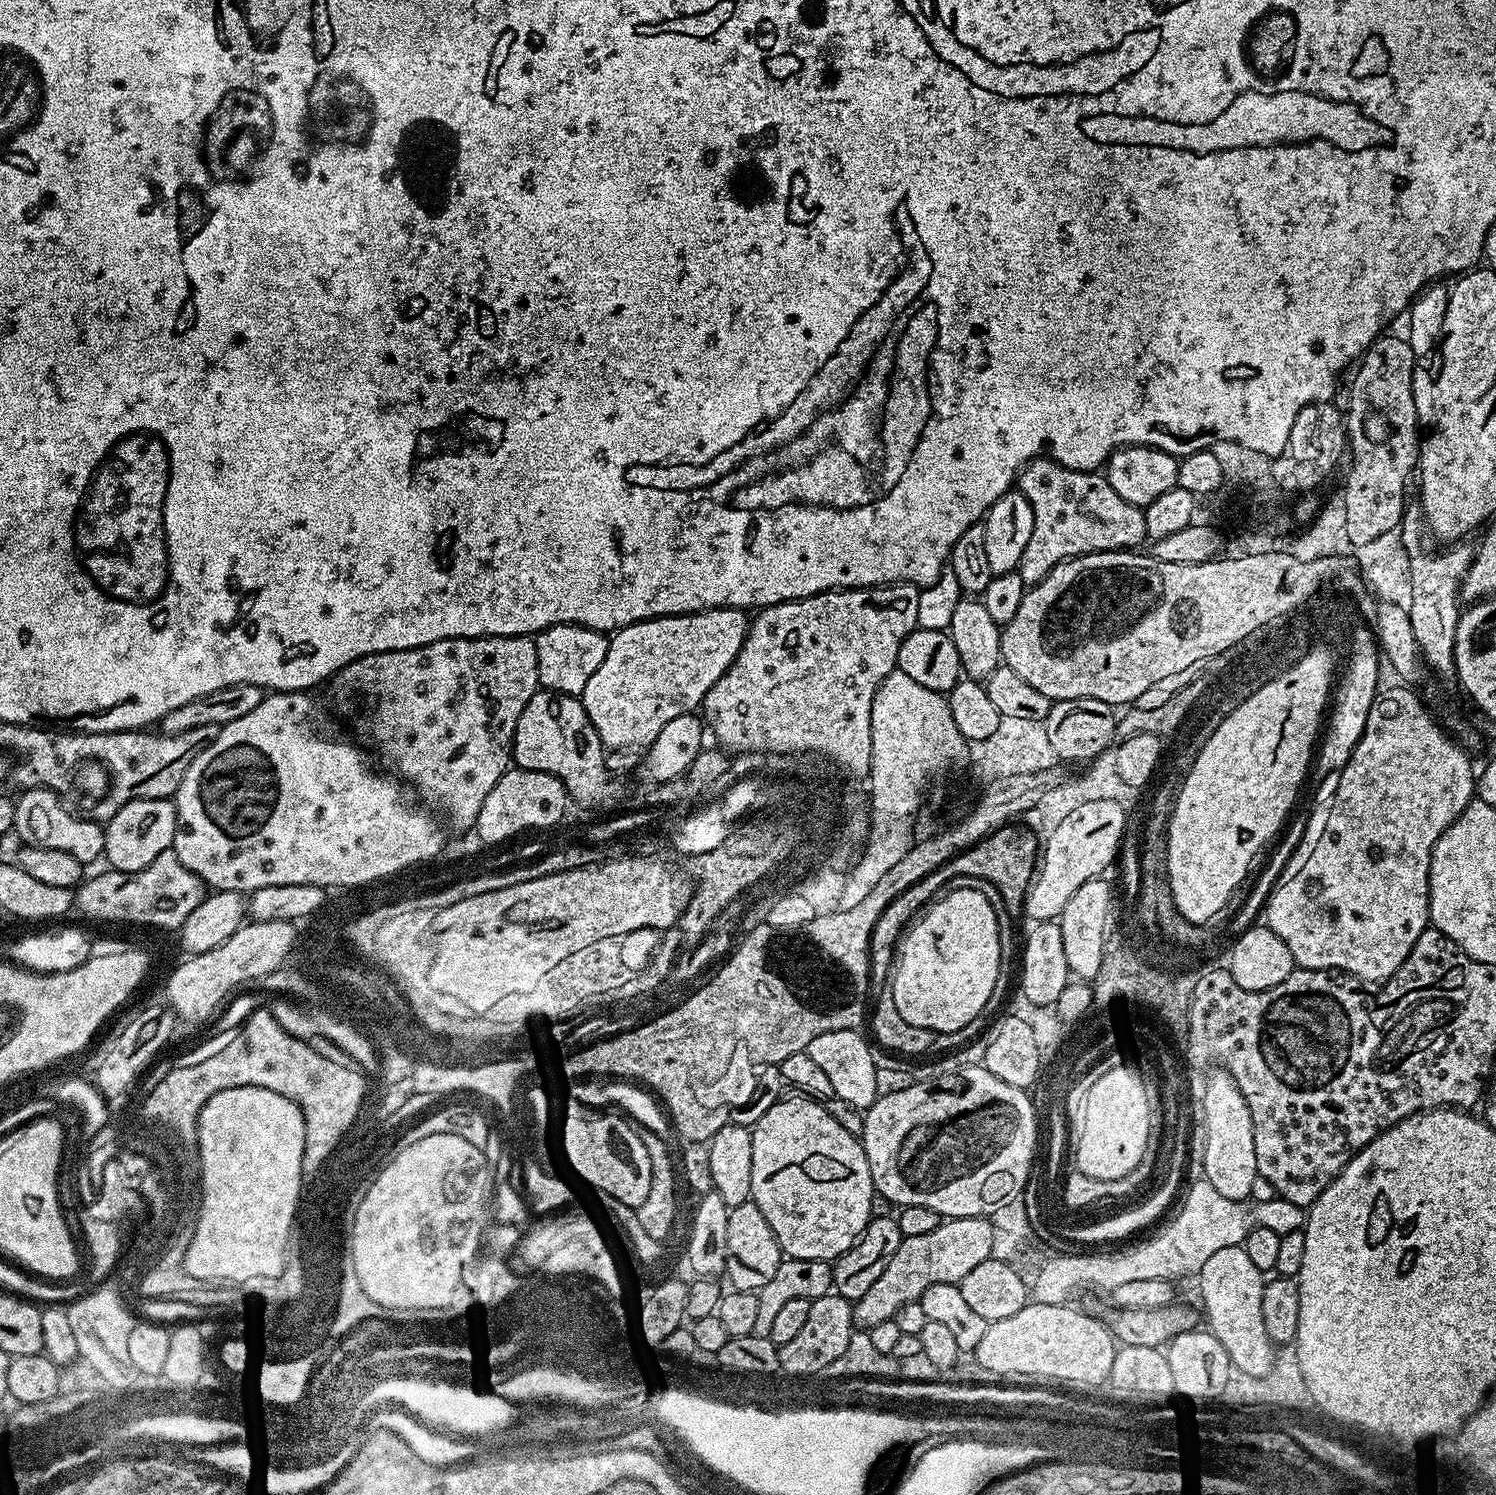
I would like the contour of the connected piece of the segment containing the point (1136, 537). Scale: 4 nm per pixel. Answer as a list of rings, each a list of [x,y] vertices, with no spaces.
[[[1036,463],[1036,472],[1027,472],[1028,480],[1036,480],[1036,484],[1028,488],[1026,496],[1034,510],[1034,534],[1030,534],[1030,542],[1026,542],[1026,551],[1022,554],[1022,562],[1018,569],[1026,586],[1042,582],[1050,570],[1054,570],[1054,566],[1073,556],[1085,556],[1091,552],[1136,550],[1141,547],[1140,543],[1148,540],[1144,509],[1126,502],[1126,498],[1118,498],[1107,475],[1096,470],[1076,472],[1072,468],[1060,472],[1062,467],[1059,464],[1057,468],[1040,468],[1040,464]]]

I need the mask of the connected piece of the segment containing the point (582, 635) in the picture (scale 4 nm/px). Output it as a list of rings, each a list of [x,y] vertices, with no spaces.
[[[559,624],[544,629],[535,637],[538,654],[538,678],[540,688],[549,692],[561,692],[567,696],[583,697],[586,682],[602,666],[606,658],[609,637],[577,624]]]

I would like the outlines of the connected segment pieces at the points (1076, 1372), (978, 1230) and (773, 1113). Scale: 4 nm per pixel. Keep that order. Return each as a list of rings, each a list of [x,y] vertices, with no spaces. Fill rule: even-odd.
[[[1025,1304],[1018,1314],[1010,1318],[993,1320],[988,1325],[982,1342],[978,1342],[974,1353],[975,1362],[979,1367],[992,1372],[993,1377],[999,1376],[1041,1376],[1044,1380],[1069,1380],[1072,1384],[1104,1384],[1110,1370],[1114,1367],[1114,1358],[1118,1341],[1112,1334],[1111,1327],[1076,1308],[1068,1308],[1063,1304]]]
[[[978,1216],[948,1218],[934,1230],[930,1230],[930,1234],[917,1234],[914,1238],[903,1237],[898,1250],[894,1250],[894,1258],[890,1258],[890,1262],[886,1262],[886,1270],[882,1270],[882,1274],[878,1274],[874,1286],[870,1286],[870,1290],[866,1290],[866,1294],[862,1294],[862,1298],[855,1301],[855,1323],[864,1330],[873,1328],[878,1326],[878,1322],[893,1319],[896,1312],[902,1310],[902,1306],[917,1303],[921,1294],[930,1286],[934,1286],[938,1282],[959,1284],[962,1278],[966,1278],[966,1274],[970,1274],[970,1270],[974,1270],[974,1266],[978,1266],[978,1262],[986,1262],[993,1255],[997,1240],[993,1221]]]
[[[793,1095],[793,1100],[781,1098],[776,1101],[774,1106],[770,1106],[770,1110],[766,1110],[766,1114],[762,1114],[762,1118],[751,1129],[752,1134],[752,1169],[750,1170],[750,1182],[752,1183],[751,1203],[758,1206],[758,1210],[762,1210],[762,1214],[766,1218],[766,1222],[770,1226],[770,1230],[774,1234],[774,1238],[778,1242],[781,1253],[788,1258],[810,1258],[811,1260],[827,1260],[834,1262],[846,1250],[850,1250],[853,1244],[859,1240],[864,1232],[864,1227],[868,1225],[869,1220],[874,1215],[872,1209],[872,1196],[874,1197],[874,1189],[872,1186],[872,1175],[870,1174],[870,1162],[864,1153],[864,1145],[859,1139],[852,1137],[852,1132],[848,1128],[843,1128],[830,1113],[827,1112],[823,1103],[805,1098],[803,1095]]]

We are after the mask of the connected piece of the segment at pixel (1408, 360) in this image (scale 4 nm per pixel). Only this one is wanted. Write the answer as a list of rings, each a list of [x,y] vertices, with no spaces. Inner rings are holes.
[[[1381,334],[1371,346],[1364,351],[1359,361],[1360,369],[1352,380],[1352,389],[1348,392],[1348,412],[1346,408],[1346,448],[1352,452],[1352,465],[1348,468],[1348,477],[1344,480],[1342,493],[1346,500],[1346,534],[1352,546],[1374,542],[1382,534],[1396,532],[1404,518],[1404,491],[1408,488],[1408,479],[1413,479],[1420,459],[1420,415],[1414,406],[1412,389],[1412,372],[1416,368],[1417,357],[1410,350],[1403,335],[1388,336]]]

